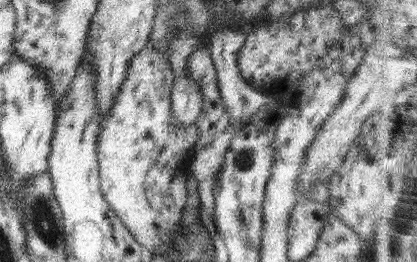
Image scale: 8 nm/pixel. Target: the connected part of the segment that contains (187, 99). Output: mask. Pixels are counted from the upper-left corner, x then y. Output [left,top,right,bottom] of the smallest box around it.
[170,77,202,126]

